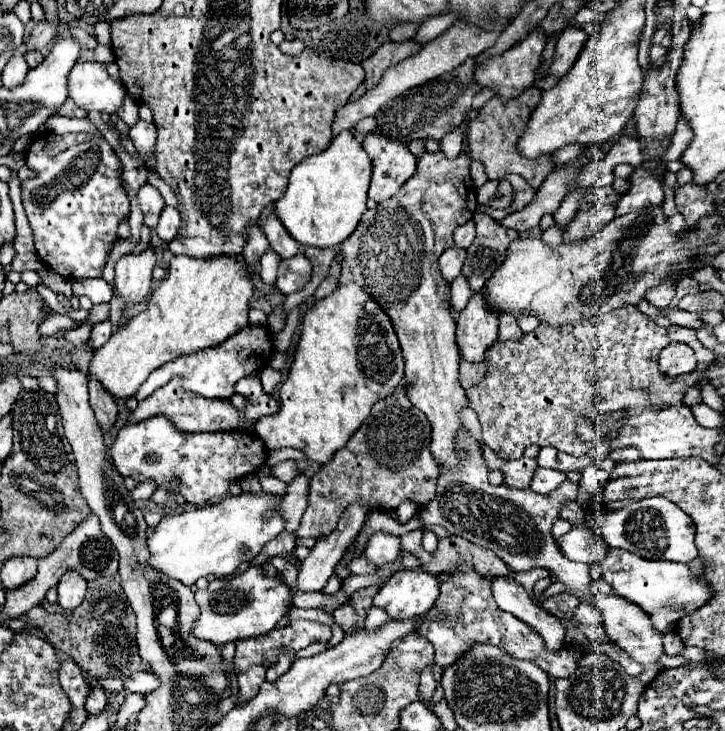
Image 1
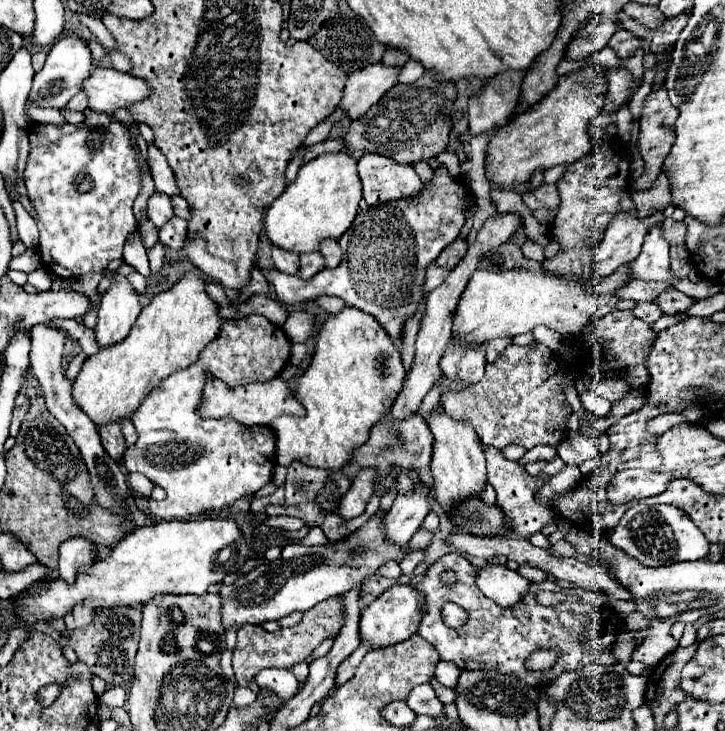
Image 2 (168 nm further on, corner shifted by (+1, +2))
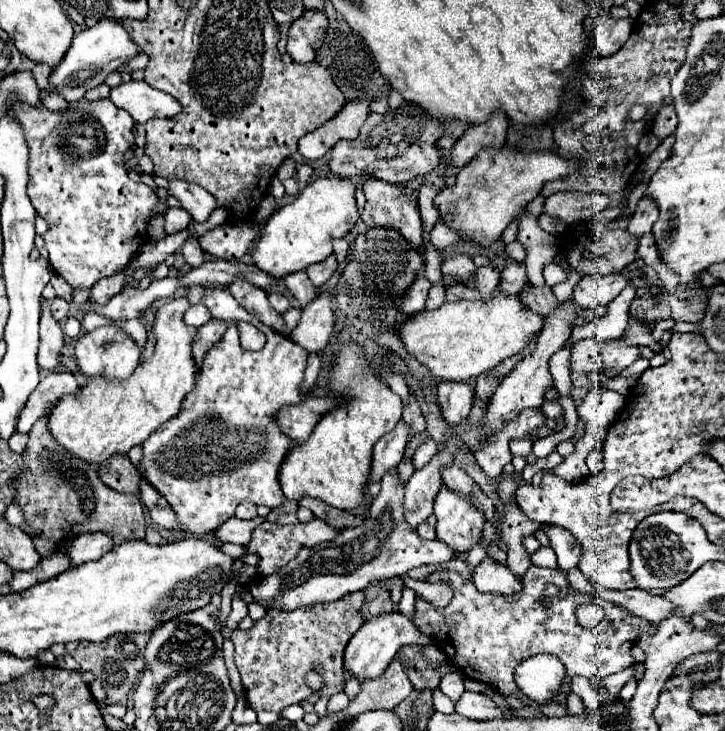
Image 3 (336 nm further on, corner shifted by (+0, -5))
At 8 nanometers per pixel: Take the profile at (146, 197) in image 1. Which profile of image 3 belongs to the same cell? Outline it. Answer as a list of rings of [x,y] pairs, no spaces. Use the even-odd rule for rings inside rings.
[[[168,208],[164,212],[164,230],[166,230],[166,234],[182,232],[182,230],[186,230],[190,220],[192,220],[192,216],[184,208]]]

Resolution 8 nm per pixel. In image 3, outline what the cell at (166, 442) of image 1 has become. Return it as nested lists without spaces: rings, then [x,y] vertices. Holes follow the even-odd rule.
[[[206,288],[202,304],[210,310],[212,318],[220,320],[248,320],[258,330],[266,334],[266,346],[260,352],[248,352],[240,346],[240,332],[234,324],[228,326],[222,340],[216,342],[204,356],[196,390],[192,390],[184,402],[182,410],[158,428],[142,444],[142,460],[138,464],[138,474],[148,480],[172,506],[176,512],[176,522],[190,534],[202,536],[216,530],[228,518],[234,516],[234,510],[240,502],[248,500],[254,504],[264,504],[276,508],[284,502],[284,494],[278,482],[278,470],[294,444],[292,438],[282,434],[282,430],[272,422],[272,416],[284,406],[300,400],[300,384],[304,380],[306,356],[308,352],[294,344],[290,338],[278,334],[270,326],[264,326],[256,316],[248,314],[228,292],[228,288]]]

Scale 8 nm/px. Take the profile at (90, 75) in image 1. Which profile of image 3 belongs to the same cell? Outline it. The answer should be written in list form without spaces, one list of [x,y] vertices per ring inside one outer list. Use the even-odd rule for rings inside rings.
[[[122,82],[110,90],[108,96],[118,108],[126,110],[136,122],[148,122],[150,118],[170,118],[180,112],[180,102],[170,94],[160,92],[146,82]]]

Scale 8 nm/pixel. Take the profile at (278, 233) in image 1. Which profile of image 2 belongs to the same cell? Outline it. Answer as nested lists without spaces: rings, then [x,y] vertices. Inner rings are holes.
[[[273,247],[273,263],[287,275],[297,275],[299,271],[299,255],[291,255],[291,251],[279,251],[277,247]]]

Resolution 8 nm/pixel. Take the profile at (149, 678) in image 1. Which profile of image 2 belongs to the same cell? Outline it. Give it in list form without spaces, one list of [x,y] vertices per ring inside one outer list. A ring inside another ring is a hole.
[[[120,686],[108,689],[102,696],[101,700],[103,704],[107,704],[109,707],[122,707],[125,703],[125,692]]]

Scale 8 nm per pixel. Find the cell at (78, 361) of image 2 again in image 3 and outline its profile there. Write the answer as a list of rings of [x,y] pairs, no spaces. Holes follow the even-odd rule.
[[[44,414],[44,418],[40,418],[28,432],[28,444],[22,454],[24,468],[22,474],[12,480],[16,490],[14,504],[22,508],[28,528],[34,532],[30,538],[34,540],[36,552],[42,558],[48,558],[58,552],[62,544],[90,532],[104,532],[114,540],[114,544],[144,538],[146,520],[140,498],[136,494],[120,494],[104,486],[94,466],[84,460],[76,460],[72,452],[58,444],[60,442],[56,442],[48,430],[48,414]]]

